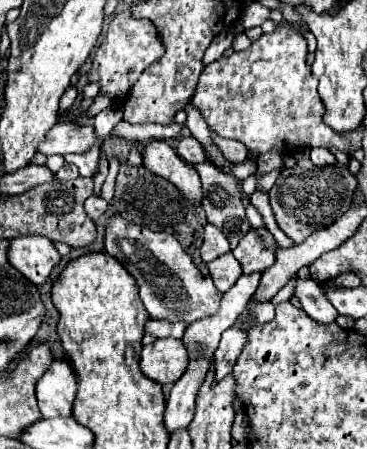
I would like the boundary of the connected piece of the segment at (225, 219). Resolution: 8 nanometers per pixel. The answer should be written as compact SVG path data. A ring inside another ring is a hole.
M208 160L202 164L194 164L194 170L200 174L202 180L202 206L206 210L208 222L218 226L228 236L232 248L236 248L240 238L250 230L236 180L230 174L218 170Z

